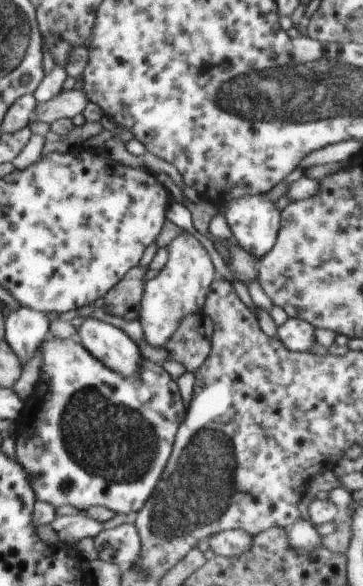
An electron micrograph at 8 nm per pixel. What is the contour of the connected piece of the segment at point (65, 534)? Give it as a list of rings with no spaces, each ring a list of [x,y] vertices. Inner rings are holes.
[[[81,511],[76,516],[56,517],[50,527],[58,534],[60,542],[73,544],[87,537],[96,538],[103,531],[102,524]]]

